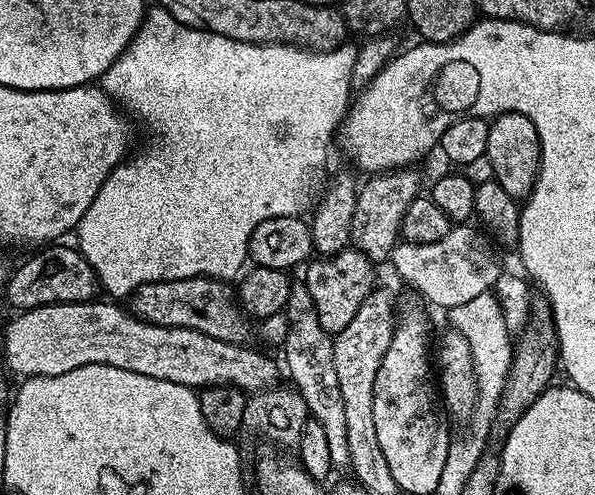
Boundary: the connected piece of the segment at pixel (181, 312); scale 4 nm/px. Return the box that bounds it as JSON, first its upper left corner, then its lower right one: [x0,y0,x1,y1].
[128,277,251,345]

